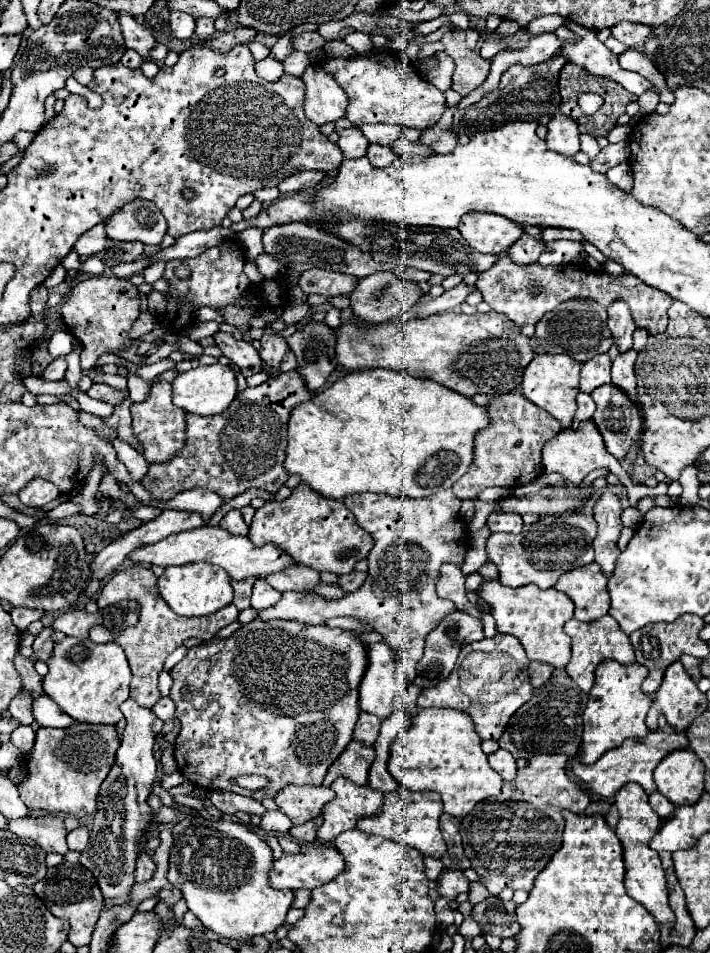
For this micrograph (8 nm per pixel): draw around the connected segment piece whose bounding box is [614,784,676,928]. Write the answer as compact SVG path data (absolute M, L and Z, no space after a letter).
M626 784L616 794L616 808L620 812L620 820L614 828L614 832L620 838L622 848L624 848L624 866L626 866L624 886L626 886L626 894L630 898L634 898L638 904L642 904L662 926L674 928L676 916L668 906L668 888L666 888L664 868L660 864L658 852L648 846L650 840L654 838L654 834L660 828L660 816L650 808L648 794L638 784Z

